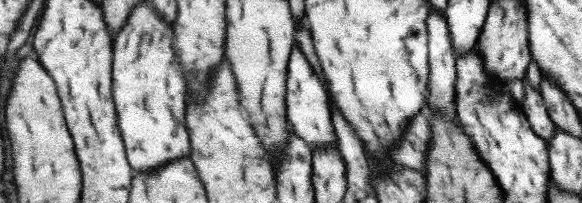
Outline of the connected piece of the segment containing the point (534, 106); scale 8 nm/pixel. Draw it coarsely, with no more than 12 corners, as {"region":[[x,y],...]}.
{"region":[[524,88],[522,112],[531,129],[544,140],[552,139],[554,125],[540,91]]}

